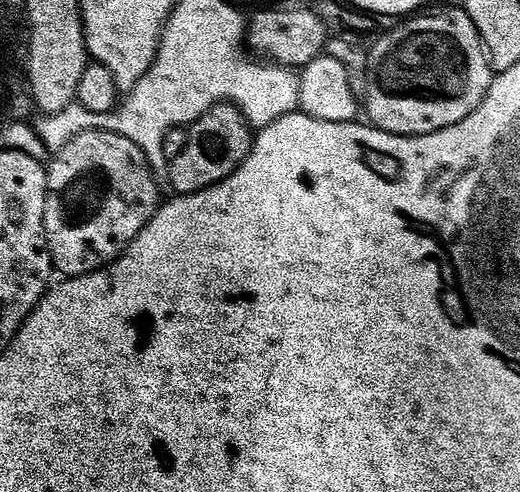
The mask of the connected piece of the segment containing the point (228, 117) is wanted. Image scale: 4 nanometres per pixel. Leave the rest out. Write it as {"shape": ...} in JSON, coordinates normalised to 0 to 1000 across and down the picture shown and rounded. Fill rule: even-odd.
{"shape":[[[415,213],[365,256],[358,299],[350,299],[350,315],[327,329],[325,343],[331,346],[325,348],[323,360],[338,382],[337,390],[346,396],[379,392],[427,372],[442,356],[450,356],[462,333],[481,315],[487,285],[485,256],[452,213]]]}

